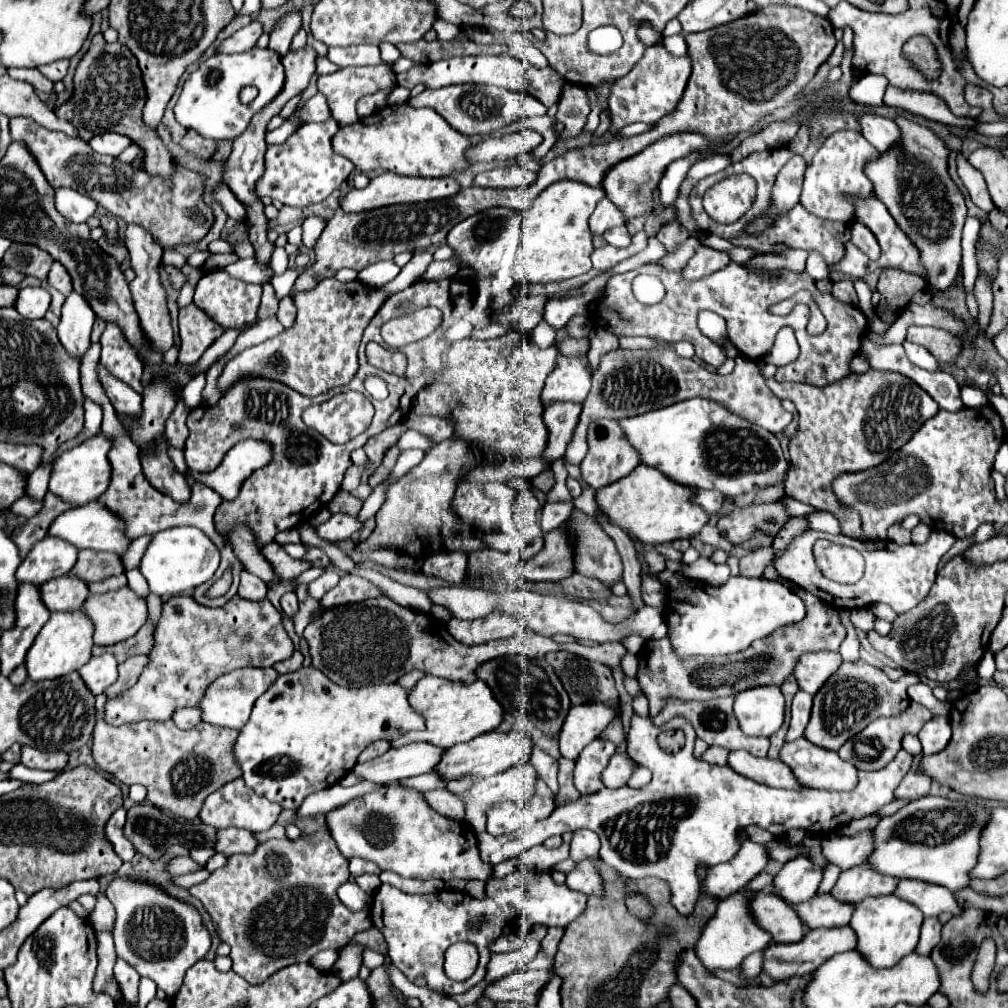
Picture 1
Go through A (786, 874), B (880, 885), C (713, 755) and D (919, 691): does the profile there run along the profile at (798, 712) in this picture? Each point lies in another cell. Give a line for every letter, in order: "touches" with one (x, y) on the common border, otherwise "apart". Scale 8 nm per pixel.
A: apart
B: apart
C: apart
D: apart

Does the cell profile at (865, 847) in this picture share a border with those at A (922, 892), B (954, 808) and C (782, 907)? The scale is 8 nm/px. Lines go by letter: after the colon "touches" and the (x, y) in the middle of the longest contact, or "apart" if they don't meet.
A: apart
B: touches (874, 846)
C: apart

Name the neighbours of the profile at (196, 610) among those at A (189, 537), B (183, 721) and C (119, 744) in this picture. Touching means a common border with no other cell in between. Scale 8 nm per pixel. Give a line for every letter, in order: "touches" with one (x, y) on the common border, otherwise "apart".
A: touches (177, 594)
B: touches (181, 707)
C: touches (133, 722)

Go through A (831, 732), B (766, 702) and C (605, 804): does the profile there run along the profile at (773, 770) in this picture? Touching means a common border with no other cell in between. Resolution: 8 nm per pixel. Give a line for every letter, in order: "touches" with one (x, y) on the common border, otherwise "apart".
A: apart
B: apart
C: touches (760, 782)

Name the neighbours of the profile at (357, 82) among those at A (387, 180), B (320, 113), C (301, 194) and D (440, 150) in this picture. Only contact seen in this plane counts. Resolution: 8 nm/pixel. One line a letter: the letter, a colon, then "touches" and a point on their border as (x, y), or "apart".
A: apart
B: touches (327, 102)
C: touches (336, 120)
D: touches (349, 124)

